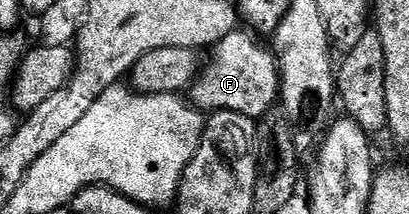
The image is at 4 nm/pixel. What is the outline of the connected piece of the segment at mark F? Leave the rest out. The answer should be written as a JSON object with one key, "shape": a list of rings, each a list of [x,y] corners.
{"shape":[[[238,27],[212,46],[208,54],[210,57],[207,57],[197,80],[188,90],[188,100],[209,115],[235,111],[239,115],[260,119],[274,108],[281,95],[281,73],[272,48],[268,44],[260,45],[256,40],[260,41],[252,32]]]}

